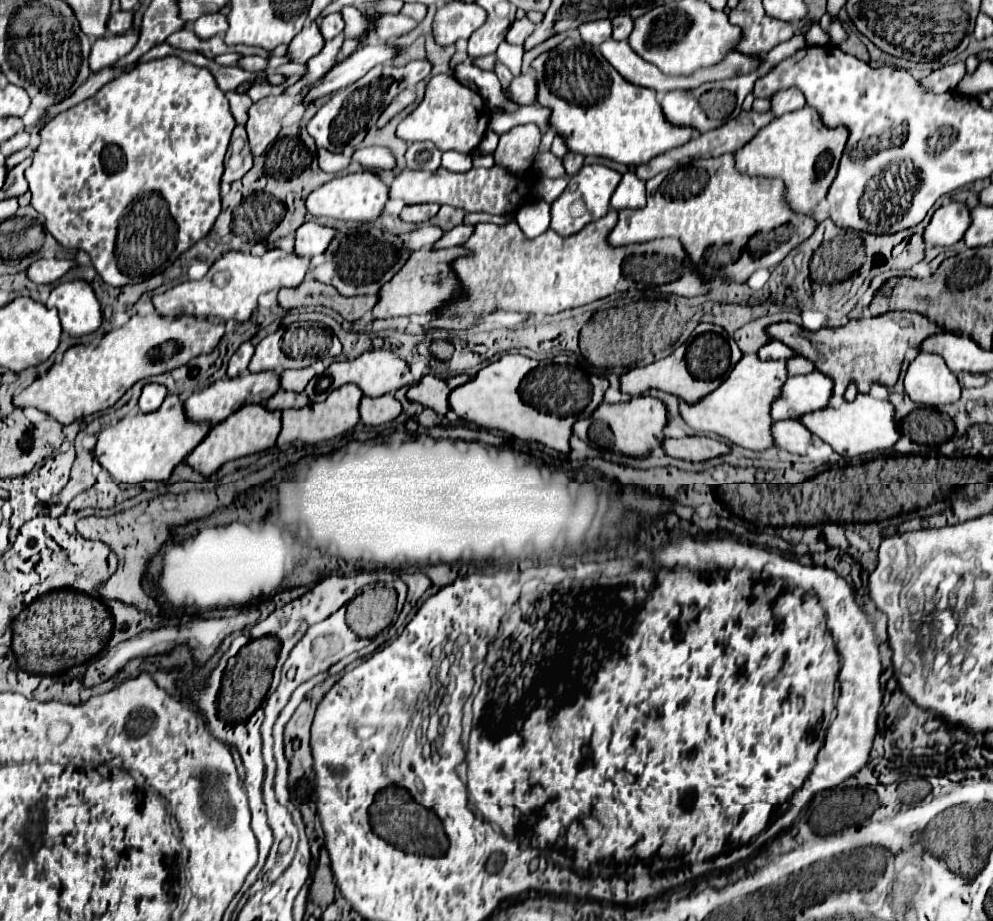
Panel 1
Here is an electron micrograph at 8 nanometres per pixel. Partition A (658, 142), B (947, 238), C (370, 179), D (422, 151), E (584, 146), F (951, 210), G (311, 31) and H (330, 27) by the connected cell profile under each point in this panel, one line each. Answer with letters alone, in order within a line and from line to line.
A E
B F
C
D
G
H

